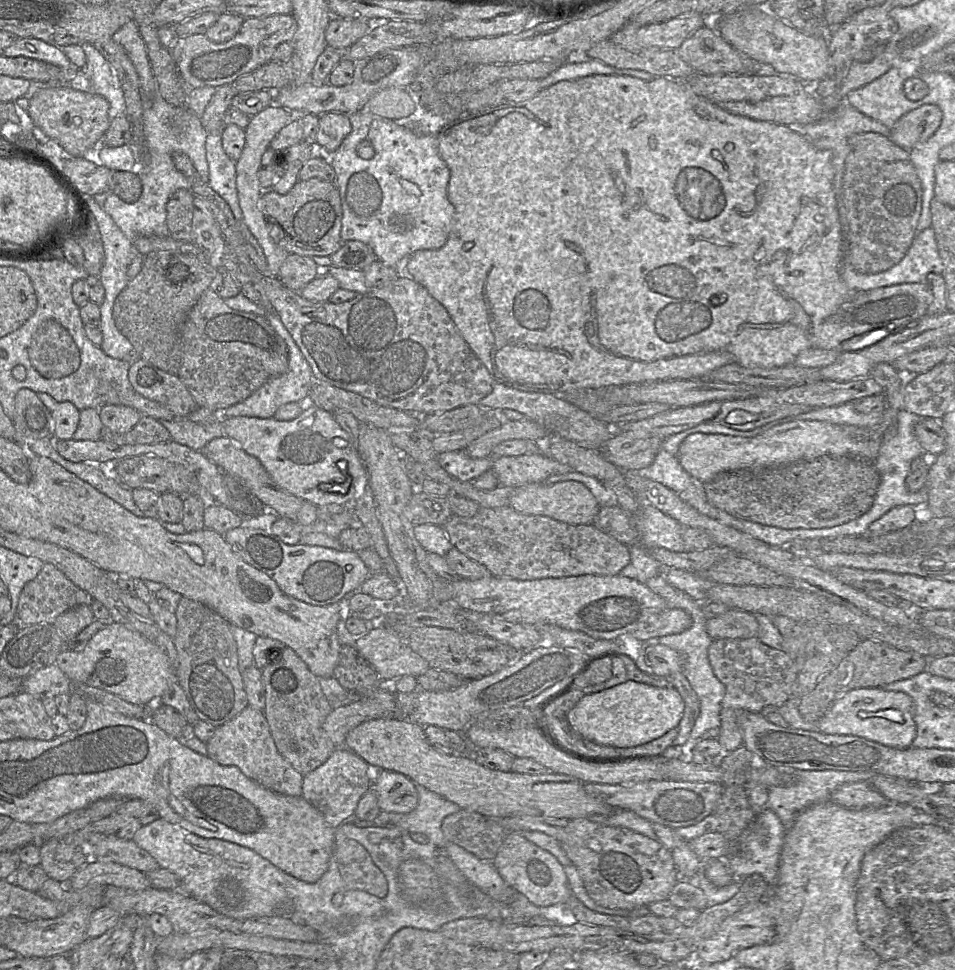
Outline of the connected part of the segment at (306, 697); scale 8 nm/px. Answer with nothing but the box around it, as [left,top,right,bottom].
[261,647,336,776]

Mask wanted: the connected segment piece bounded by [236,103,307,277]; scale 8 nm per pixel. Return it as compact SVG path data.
M273 103L258 114L251 116L250 122L245 129L245 145L240 158L236 161L236 188L243 221L263 250L267 261L268 274L274 277L278 277L279 269L289 253L276 245L269 236L265 219L260 211L262 189L258 179L258 170L261 165L262 156L269 148L270 142L275 135L294 119L300 120L300 117L306 114L291 112Z

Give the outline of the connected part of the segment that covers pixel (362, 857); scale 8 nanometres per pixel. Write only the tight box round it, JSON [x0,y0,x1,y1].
[333,829,388,898]

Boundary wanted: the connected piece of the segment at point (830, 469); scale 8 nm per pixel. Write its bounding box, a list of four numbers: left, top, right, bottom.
[703,455,879,529]

